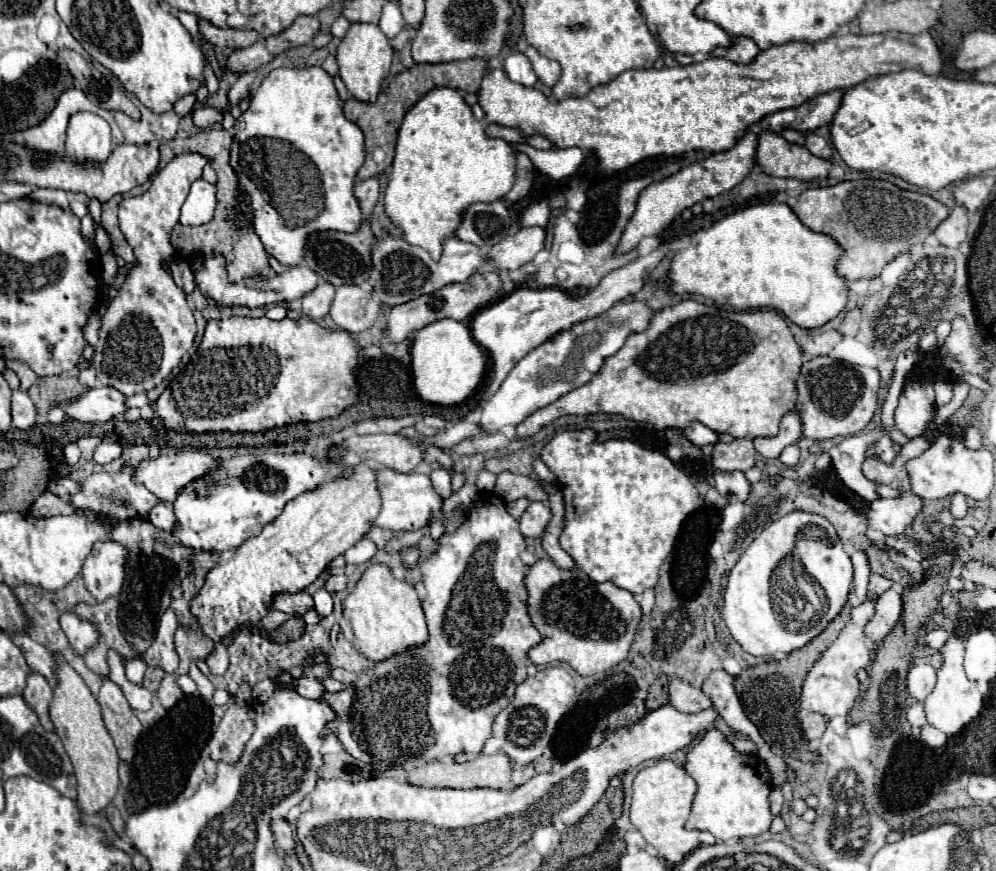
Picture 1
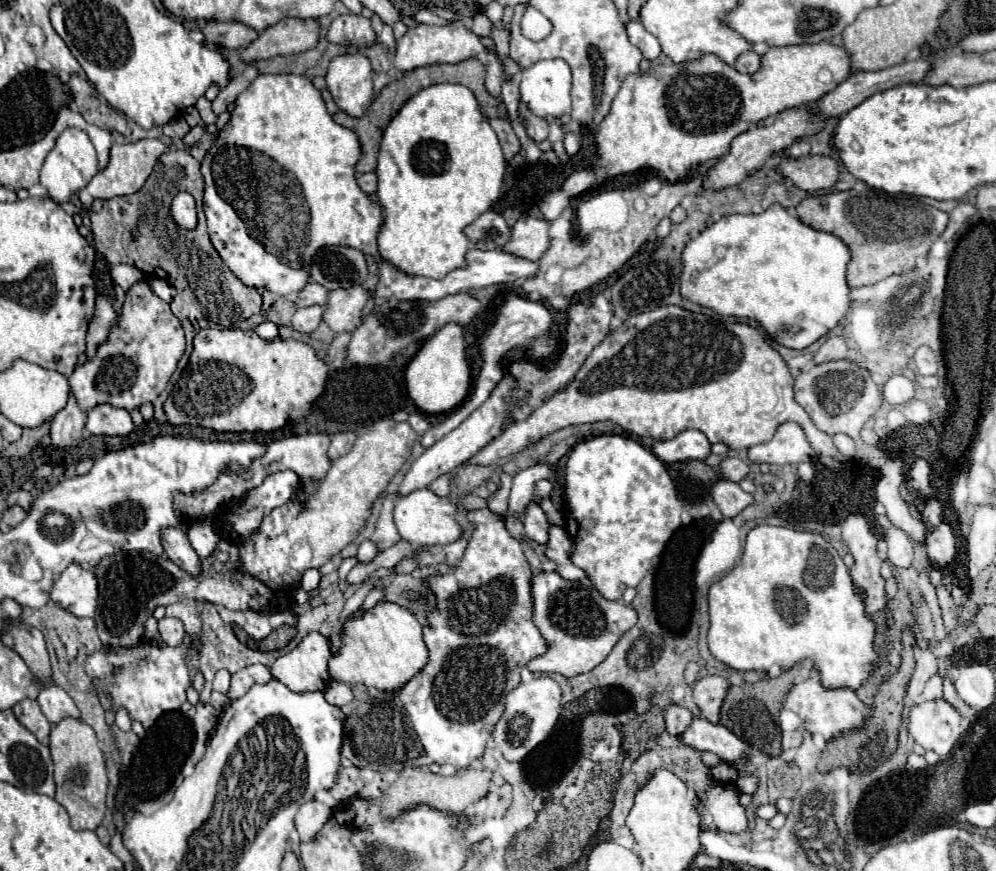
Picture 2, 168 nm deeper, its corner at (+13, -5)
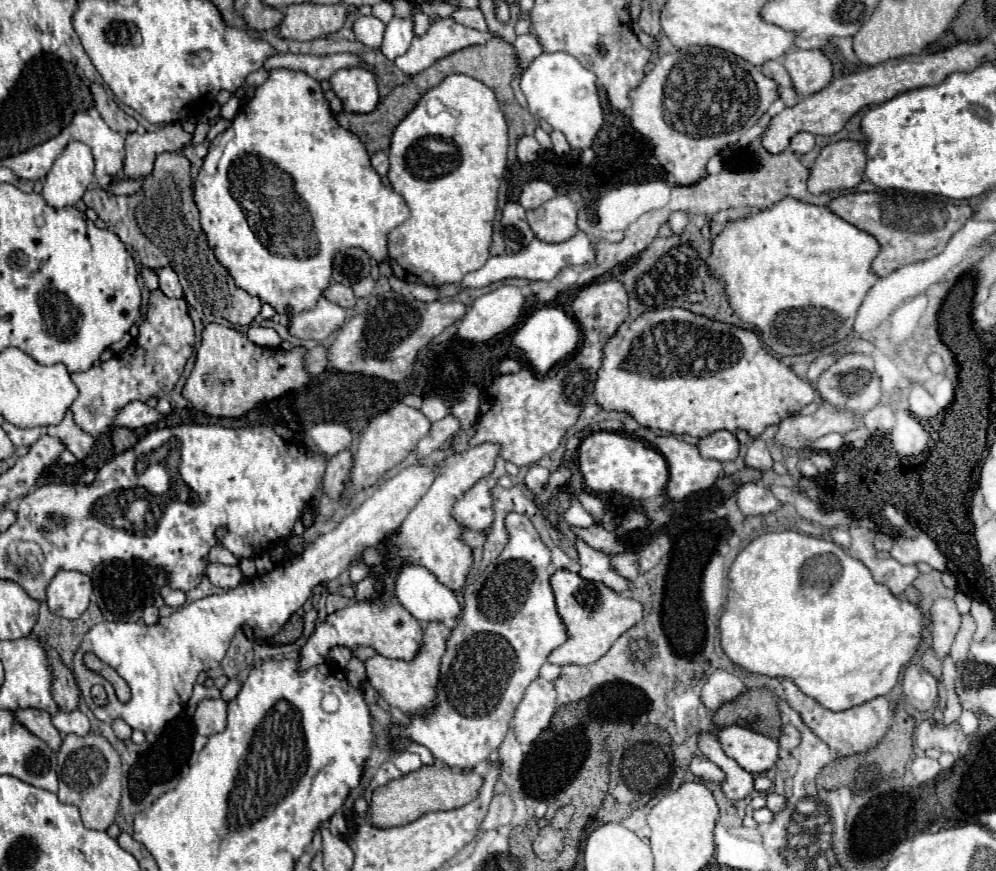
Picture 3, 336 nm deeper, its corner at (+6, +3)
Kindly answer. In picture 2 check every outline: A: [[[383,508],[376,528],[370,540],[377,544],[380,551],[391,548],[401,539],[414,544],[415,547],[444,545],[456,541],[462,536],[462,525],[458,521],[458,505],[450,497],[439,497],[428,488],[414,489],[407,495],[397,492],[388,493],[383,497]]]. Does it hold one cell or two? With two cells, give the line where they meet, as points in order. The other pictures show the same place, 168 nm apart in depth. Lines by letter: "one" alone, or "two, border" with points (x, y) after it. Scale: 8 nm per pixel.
A: two, border (397, 494), (393, 500), (391, 515), (394, 526), (401, 538)

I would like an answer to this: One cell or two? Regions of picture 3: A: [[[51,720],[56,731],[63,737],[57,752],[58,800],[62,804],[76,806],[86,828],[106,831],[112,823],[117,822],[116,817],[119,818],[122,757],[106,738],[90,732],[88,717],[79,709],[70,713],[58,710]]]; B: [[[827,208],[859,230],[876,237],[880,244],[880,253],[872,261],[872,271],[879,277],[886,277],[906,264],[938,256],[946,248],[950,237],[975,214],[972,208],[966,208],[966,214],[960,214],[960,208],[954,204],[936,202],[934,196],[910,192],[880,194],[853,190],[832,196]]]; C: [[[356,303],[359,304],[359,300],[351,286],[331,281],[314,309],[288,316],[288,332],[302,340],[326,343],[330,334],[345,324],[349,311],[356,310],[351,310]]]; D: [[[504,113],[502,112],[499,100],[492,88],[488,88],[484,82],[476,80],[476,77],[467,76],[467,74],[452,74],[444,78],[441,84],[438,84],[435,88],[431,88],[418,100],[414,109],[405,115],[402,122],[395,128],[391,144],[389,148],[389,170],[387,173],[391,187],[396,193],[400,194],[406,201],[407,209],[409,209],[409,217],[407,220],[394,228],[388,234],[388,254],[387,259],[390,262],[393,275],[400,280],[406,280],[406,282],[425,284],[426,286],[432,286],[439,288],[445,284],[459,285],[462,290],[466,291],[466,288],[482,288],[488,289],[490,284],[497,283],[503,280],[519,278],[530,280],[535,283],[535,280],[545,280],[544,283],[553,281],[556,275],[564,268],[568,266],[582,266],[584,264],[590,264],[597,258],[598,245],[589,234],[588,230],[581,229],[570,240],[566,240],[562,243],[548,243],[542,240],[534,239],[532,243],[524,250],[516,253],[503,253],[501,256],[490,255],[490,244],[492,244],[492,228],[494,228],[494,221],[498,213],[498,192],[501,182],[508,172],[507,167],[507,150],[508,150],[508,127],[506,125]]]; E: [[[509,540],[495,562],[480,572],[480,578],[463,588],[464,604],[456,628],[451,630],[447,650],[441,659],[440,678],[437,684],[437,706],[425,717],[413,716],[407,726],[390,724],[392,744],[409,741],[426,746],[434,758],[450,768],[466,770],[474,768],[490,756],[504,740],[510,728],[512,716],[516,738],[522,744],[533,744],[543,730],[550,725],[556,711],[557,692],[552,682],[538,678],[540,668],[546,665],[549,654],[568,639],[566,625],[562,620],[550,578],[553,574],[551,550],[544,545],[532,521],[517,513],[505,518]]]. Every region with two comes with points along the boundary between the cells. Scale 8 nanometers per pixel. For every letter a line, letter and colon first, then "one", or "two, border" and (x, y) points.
A: two, border (90, 732), (83, 736), (67, 734), (63, 737)
B: one
C: two, border (323, 296), (336, 303), (348, 311)
D: two, border (491, 255), (478, 269), (470, 271), (458, 284)
E: two, border (537, 677), (525, 689), (519, 704), (514, 710), (514, 715)

